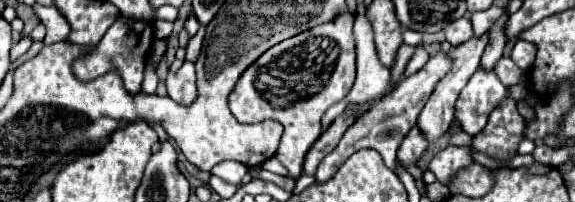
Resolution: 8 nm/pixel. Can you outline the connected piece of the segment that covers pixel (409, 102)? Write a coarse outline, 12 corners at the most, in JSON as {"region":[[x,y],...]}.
{"region":[[436,54],[352,124],[316,170],[326,182],[372,148],[396,170],[396,150],[452,60]]}

